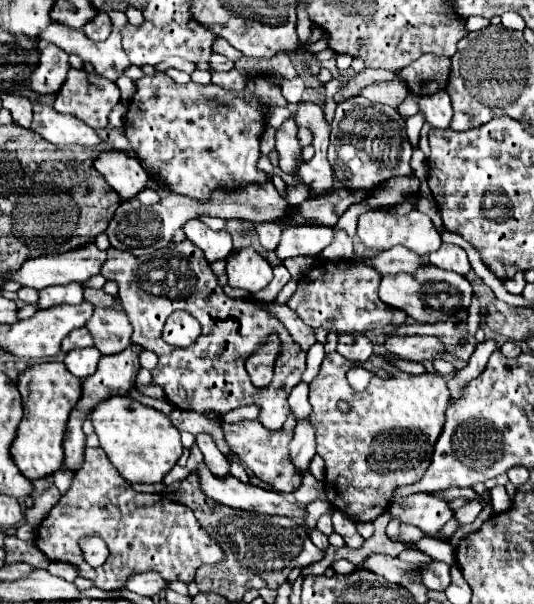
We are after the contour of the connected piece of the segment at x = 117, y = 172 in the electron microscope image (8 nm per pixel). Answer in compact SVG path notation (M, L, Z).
M108 150L100 152L94 160L94 168L106 178L106 182L118 192L122 200L134 198L140 190L146 188L148 174L144 172L138 160L132 160L122 150Z

